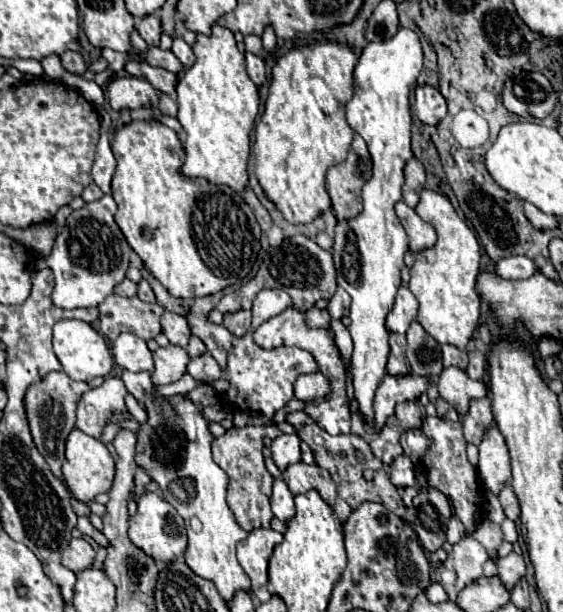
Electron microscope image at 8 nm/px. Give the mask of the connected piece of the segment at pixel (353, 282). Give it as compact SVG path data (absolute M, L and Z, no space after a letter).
M402 27L390 41L368 43L354 67L354 95L344 105L348 125L362 135L372 155L372 177L362 189L364 209L354 219L336 225L332 251L336 281L352 297L352 379L358 409L368 421L372 417L374 393L386 375L386 359L390 353L384 321L386 313L390 313L394 305L394 297L400 287L400 271L404 267L404 253L408 251L408 235L394 213L394 203L402 199L402 169L412 157L409 97L410 89L422 71L422 59L422 45L412 29Z

